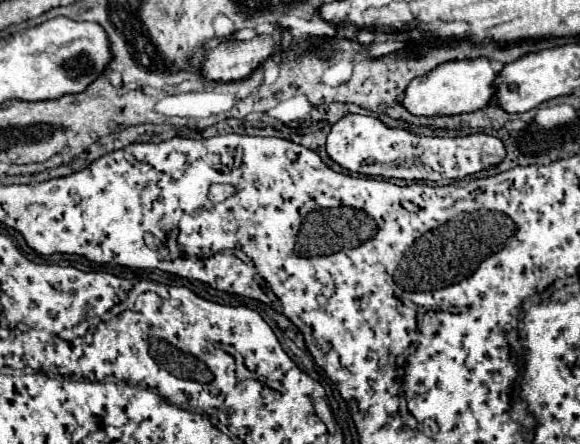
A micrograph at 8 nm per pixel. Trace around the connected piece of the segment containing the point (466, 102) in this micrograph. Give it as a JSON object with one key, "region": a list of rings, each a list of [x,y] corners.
{"region":[[[487,58],[477,60],[453,60],[447,64],[441,64],[427,72],[425,76],[415,78],[405,92],[403,106],[419,116],[437,116],[437,114],[461,114],[461,112],[475,112],[485,108],[493,94],[495,94],[495,78],[497,70]]]}

